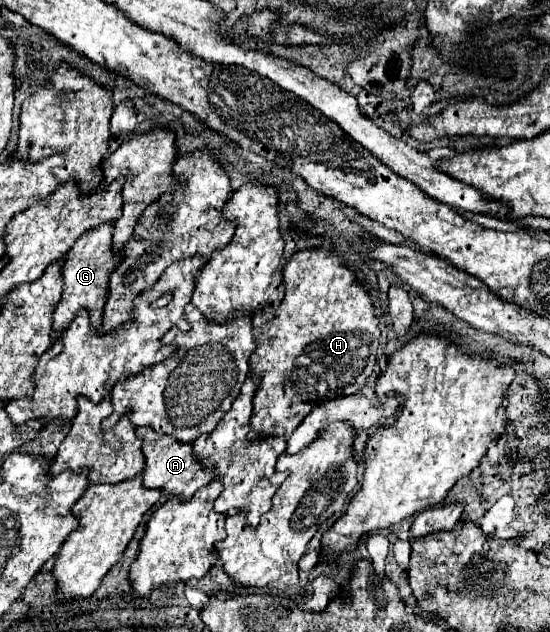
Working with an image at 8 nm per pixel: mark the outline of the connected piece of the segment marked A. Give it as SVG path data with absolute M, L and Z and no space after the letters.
M138 428L136 434L144 440L142 444L142 452L146 456L146 468L144 468L144 486L148 488L156 488L156 490L164 490L170 496L182 496L182 498L190 498L194 496L194 492L206 484L210 484L214 480L214 468L210 464L204 464L196 458L192 444L184 444L178 442L174 436L156 432L152 428Z

